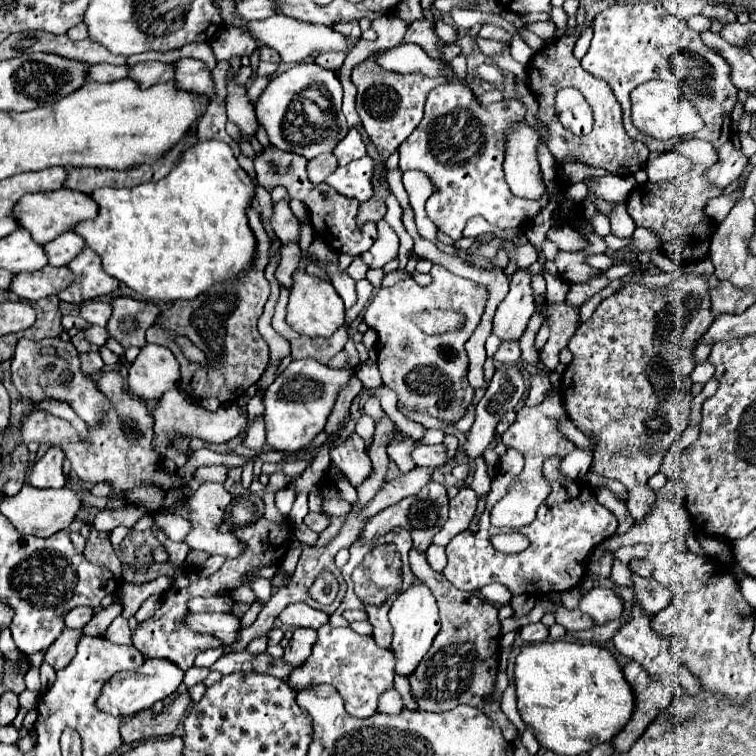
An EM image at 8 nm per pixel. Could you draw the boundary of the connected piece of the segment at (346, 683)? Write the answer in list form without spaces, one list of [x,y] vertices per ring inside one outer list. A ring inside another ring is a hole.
[[[329,624],[317,628],[317,642],[311,656],[293,670],[289,684],[295,690],[327,682],[335,686],[345,700],[345,710],[355,718],[367,718],[377,710],[377,698],[393,686],[395,656],[391,650],[379,648],[373,636],[355,634],[347,628],[333,628]]]

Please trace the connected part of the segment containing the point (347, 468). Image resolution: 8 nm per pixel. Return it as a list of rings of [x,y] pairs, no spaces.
[[[353,432],[343,444],[335,446],[331,452],[331,462],[335,466],[339,466],[347,476],[349,476],[349,482],[357,488],[373,470],[373,464],[371,464],[371,458],[369,454],[365,452],[365,446],[363,446],[363,440]]]

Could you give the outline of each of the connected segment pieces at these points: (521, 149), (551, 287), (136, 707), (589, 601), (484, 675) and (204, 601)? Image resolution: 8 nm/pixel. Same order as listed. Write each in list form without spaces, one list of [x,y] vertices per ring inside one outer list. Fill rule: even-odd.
[[[523,118],[509,124],[505,138],[507,154],[503,170],[511,192],[519,198],[543,198],[545,184],[537,158],[537,130]]]
[[[545,270],[542,276],[547,280],[547,304],[561,304],[569,292],[569,282],[561,276],[551,276]]]
[[[165,658],[145,660],[145,664],[139,670],[119,672],[119,674],[115,674],[115,678],[111,678],[111,682],[107,682],[107,686],[103,688],[103,698],[99,698],[99,710],[115,714],[115,716],[147,710],[155,702],[177,692],[179,684],[183,682],[183,676],[185,676],[185,672],[171,660],[165,660]]]
[[[595,586],[579,600],[579,610],[591,616],[597,626],[603,626],[623,614],[623,598],[619,598],[611,588]]]
[[[419,550],[409,552],[409,562],[413,574],[423,580],[433,596],[437,598],[439,616],[441,616],[441,630],[433,640],[431,650],[423,656],[423,662],[415,668],[415,672],[409,676],[411,694],[417,702],[419,710],[425,712],[445,712],[453,710],[459,704],[469,704],[479,708],[483,714],[487,714],[501,730],[507,742],[515,740],[517,728],[511,724],[511,720],[503,714],[499,704],[489,700],[483,704],[483,696],[491,694],[495,676],[497,676],[497,664],[499,664],[499,618],[497,618],[497,606],[483,600],[481,596],[473,592],[461,592],[447,578],[443,578],[441,572],[435,572],[425,554],[419,554]]]
[[[209,596],[209,598],[193,598],[187,608],[191,612],[231,612],[233,598],[231,596]]]

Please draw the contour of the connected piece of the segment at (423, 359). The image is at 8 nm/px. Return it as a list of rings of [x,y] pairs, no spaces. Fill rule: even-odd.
[[[433,264],[431,268],[431,276],[433,282],[429,286],[419,286],[413,278],[407,278],[403,282],[397,282],[389,288],[379,288],[379,294],[373,296],[371,304],[365,308],[363,314],[363,322],[373,328],[379,336],[377,340],[377,364],[379,364],[379,372],[383,378],[383,384],[389,386],[391,390],[397,392],[397,404],[405,410],[415,410],[421,414],[429,414],[441,420],[459,420],[465,412],[465,408],[471,404],[473,400],[473,388],[467,382],[467,354],[463,344],[469,340],[469,336],[473,334],[473,330],[477,328],[481,314],[485,312],[485,304],[489,298],[489,290],[483,284],[477,284],[473,280],[461,278],[451,274],[447,268],[443,268],[441,264]],[[423,310],[457,310],[463,314],[463,324],[453,330],[453,332],[443,332],[443,334],[425,334],[415,322],[413,316],[423,312]]]

